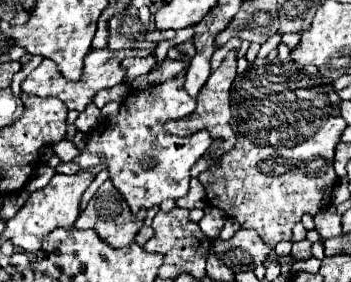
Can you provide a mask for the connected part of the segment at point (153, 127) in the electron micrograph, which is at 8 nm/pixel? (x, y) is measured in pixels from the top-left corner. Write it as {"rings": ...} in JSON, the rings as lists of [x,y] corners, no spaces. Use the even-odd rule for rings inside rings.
{"rings":[[[172,78],[150,90],[132,90],[122,102],[118,116],[106,118],[100,128],[88,136],[86,148],[74,158],[80,168],[104,162],[110,180],[124,194],[130,210],[136,214],[140,208],[152,208],[168,198],[182,198],[188,194],[190,168],[212,146],[210,134],[198,130],[192,136],[176,138],[164,132],[162,124],[168,118],[188,116],[196,108],[196,100],[184,90],[184,78]]]}

